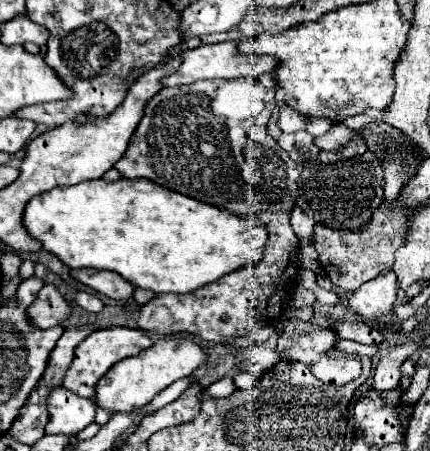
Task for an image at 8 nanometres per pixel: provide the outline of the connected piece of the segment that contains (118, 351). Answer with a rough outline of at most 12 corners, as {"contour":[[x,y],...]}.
{"contour":[[107,328],[75,350],[65,388],[93,400],[95,384],[119,360],[149,346],[141,330]]}

